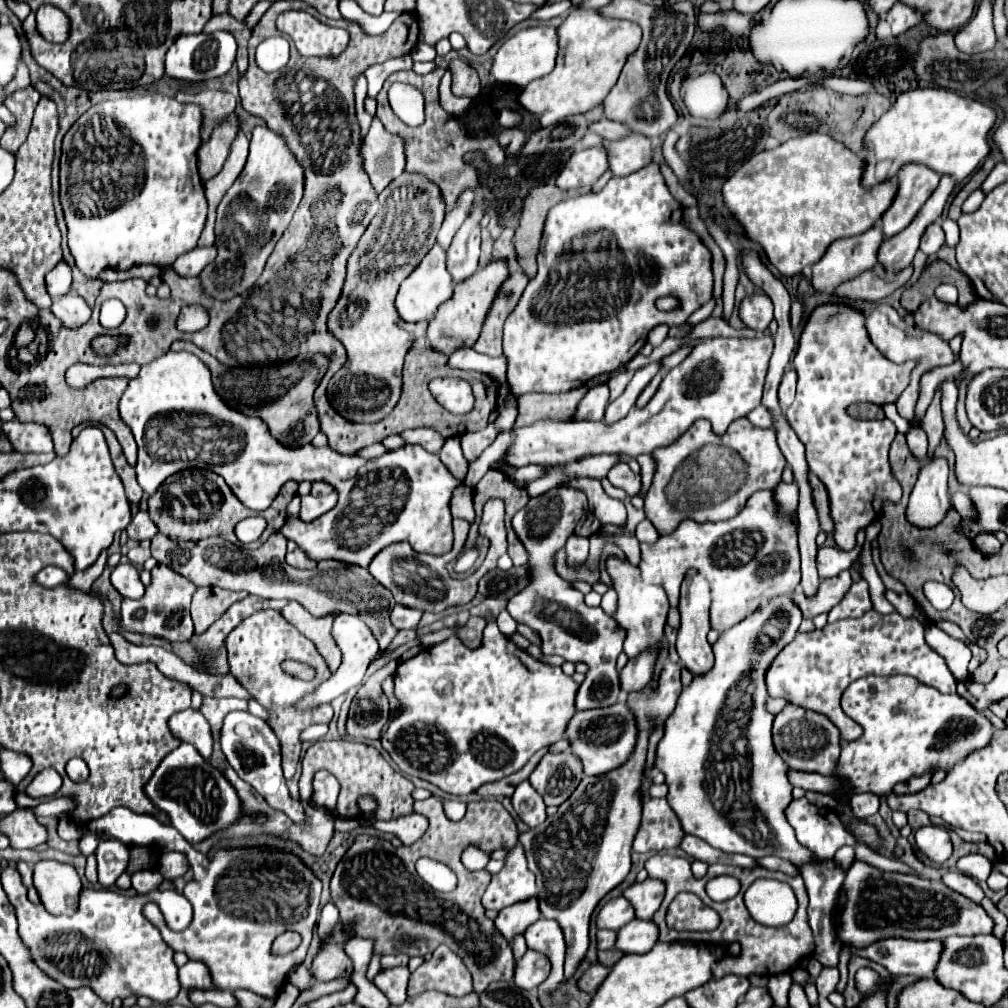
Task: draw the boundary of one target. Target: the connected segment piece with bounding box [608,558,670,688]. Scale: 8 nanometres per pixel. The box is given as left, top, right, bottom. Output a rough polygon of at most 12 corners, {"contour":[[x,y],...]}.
{"contour":[[610,558],[618,592],[614,620],[628,632],[634,660],[656,650],[650,686],[670,656],[670,610],[660,586],[644,584],[638,566]]}

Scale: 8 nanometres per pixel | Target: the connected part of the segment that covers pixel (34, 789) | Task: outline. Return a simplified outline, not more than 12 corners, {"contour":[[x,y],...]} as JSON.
{"contour":[[42,770],[26,794],[48,798],[62,786],[56,770]]}

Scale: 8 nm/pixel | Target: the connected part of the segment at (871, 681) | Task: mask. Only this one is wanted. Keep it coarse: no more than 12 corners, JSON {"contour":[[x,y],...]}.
{"contour":[[912,676],[842,694],[864,728],[838,776],[888,794],[950,772],[994,734],[960,694]]}

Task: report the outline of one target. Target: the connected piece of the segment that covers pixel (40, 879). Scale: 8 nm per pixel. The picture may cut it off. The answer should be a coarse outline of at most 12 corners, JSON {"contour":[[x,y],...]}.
{"contour":[[34,864],[34,888],[52,914],[74,914],[82,890],[72,864]]}

